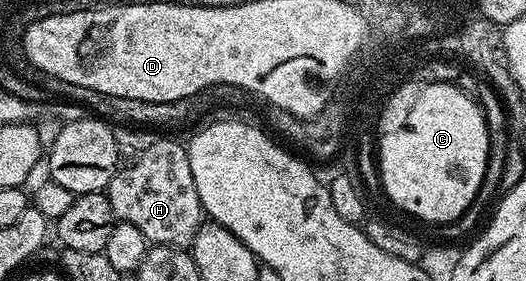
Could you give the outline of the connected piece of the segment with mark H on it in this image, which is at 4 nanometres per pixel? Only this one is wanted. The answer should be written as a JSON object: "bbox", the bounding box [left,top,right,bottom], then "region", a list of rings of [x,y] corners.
{"bbox":[106,141,204,247],"region":[[[155,141],[139,153],[139,158],[132,165],[124,164],[115,170],[113,179],[106,187],[106,195],[113,207],[116,218],[133,223],[141,235],[151,245],[170,245],[187,247],[197,235],[200,225],[204,224],[203,204],[197,195],[197,183],[193,183],[193,167],[189,167],[189,155],[186,144],[178,145],[175,141]]]}

